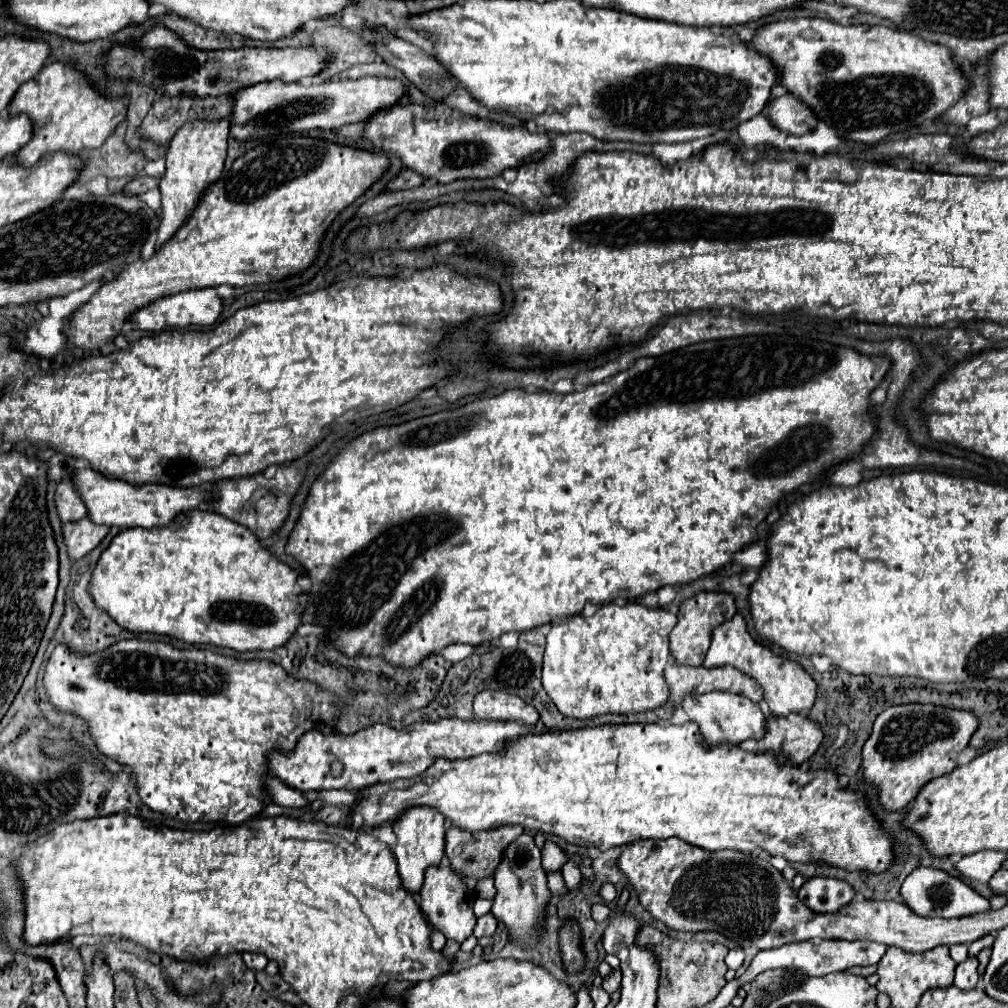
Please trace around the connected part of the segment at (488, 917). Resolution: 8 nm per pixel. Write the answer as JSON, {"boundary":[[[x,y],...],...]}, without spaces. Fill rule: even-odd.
{"boundary":[[[486,913],[486,915],[482,915],[482,917],[478,919],[478,923],[476,923],[476,927],[474,927],[474,935],[476,935],[478,939],[484,937],[484,935],[494,935],[496,925],[498,925],[496,917],[494,917],[492,913]]]}

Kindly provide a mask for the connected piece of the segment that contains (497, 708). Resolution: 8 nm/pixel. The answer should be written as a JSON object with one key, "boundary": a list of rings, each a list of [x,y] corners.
{"boundary":[[[482,691],[474,697],[474,715],[476,719],[498,719],[498,721],[518,721],[522,719],[528,725],[538,721],[538,711],[524,703],[518,695],[504,691]]]}

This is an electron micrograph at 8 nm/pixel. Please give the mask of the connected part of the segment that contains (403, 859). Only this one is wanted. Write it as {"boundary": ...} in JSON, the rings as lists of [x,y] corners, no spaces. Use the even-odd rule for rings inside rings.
{"boundary":[[[426,805],[410,807],[394,821],[394,835],[398,843],[394,845],[392,853],[396,857],[402,883],[408,891],[418,893],[420,885],[424,883],[424,869],[428,865],[440,863],[444,857],[444,815],[438,809]]]}

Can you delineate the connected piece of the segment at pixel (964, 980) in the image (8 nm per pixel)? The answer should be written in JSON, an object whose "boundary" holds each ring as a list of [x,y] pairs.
{"boundary":[[[968,957],[960,965],[956,965],[956,975],[954,975],[954,985],[958,989],[972,989],[978,983],[978,959]]]}

